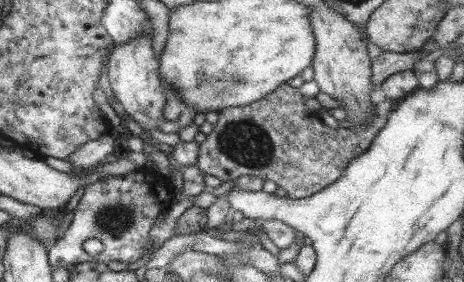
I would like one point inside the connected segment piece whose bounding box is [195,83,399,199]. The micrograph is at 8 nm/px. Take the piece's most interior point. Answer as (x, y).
(278, 138)

